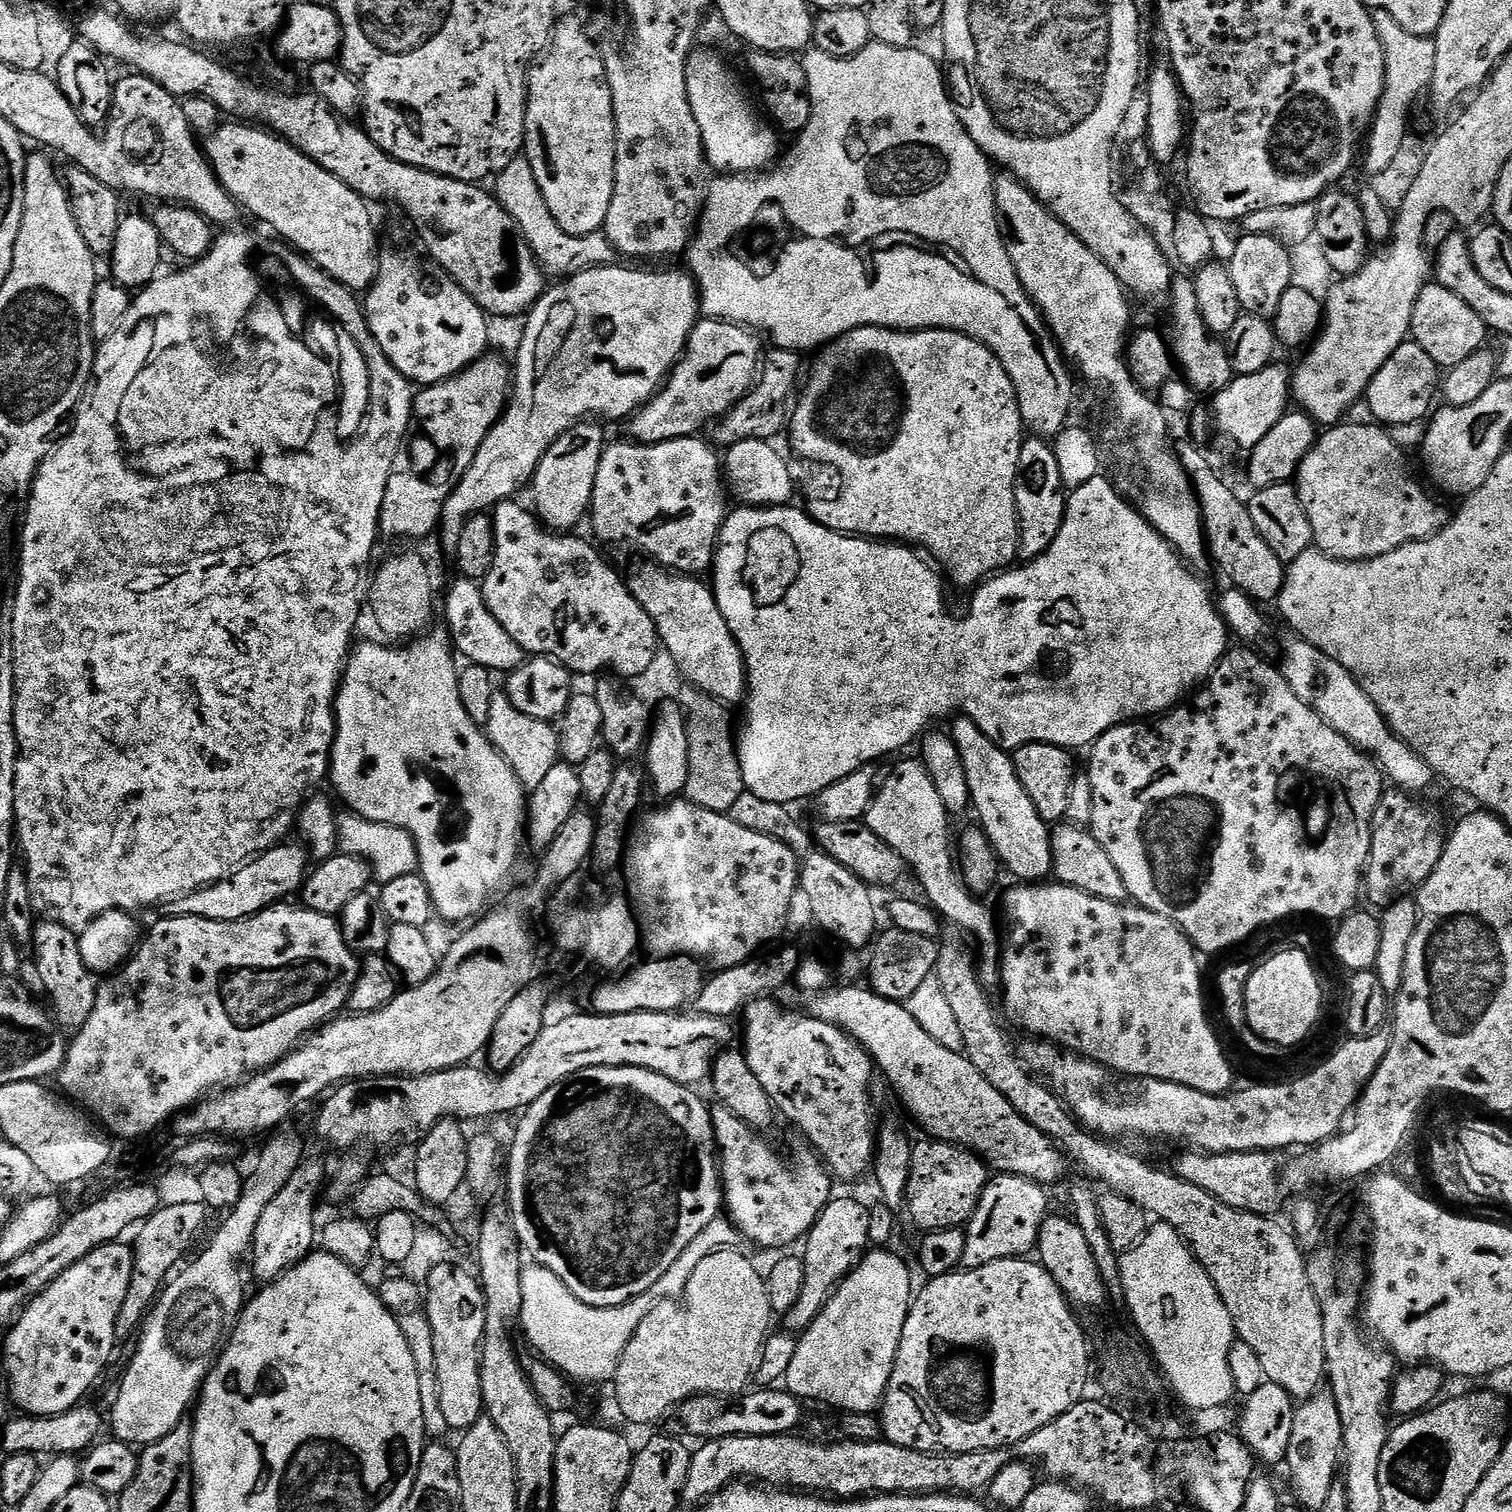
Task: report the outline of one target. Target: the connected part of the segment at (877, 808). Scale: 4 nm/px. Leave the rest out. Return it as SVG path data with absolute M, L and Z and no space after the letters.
M916 758L913 760L904 760L892 772L892 777L888 781L879 785L875 798L872 799L872 805L866 817L866 823L870 830L874 830L874 834L878 834L878 838L882 838L884 844L889 844L897 854L904 859L905 865L909 869L916 871L916 876L920 879L920 884L924 887L924 892L928 895L927 901L931 907L948 924L956 924L961 931L969 937L981 940L988 949L981 955L978 960L978 971L980 979L985 985L992 986L998 980L998 961L1001 949L998 944L998 920L992 917L992 912L983 904L981 897L975 892L971 892L967 884L964 883L964 877L961 869L958 867L957 857L954 855L954 840L952 844L952 832L948 829L950 817L946 806L942 806L942 798L938 795L938 786L934 786L934 782L930 778L930 774L926 770L926 766Z

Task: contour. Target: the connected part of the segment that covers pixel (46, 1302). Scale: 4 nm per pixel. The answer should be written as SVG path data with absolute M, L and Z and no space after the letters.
M113 1242L104 1244L100 1248L95 1248L90 1254L86 1254L78 1262L74 1262L66 1270L59 1272L56 1277L47 1286L33 1296L27 1304L21 1307L18 1315L11 1321L10 1327L7 1329L8 1337L4 1340L4 1372L8 1375L8 1385L6 1391L8 1399L13 1405L20 1407L21 1413L30 1416L57 1416L66 1410L76 1407L85 1399L84 1396L96 1384L96 1379L104 1372L104 1367L108 1364L108 1359L112 1356L112 1351L118 1347L116 1339L116 1323L118 1322L118 1310L122 1306L122 1302L126 1302L126 1294L130 1290L130 1282L132 1275L136 1269L136 1254L131 1243Z

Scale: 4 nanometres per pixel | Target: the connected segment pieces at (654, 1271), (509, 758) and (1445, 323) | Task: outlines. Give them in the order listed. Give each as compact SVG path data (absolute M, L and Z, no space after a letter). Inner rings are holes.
M591 1068L558 1082L558 1086L550 1086L550 1090L546 1090L538 1102L525 1108L519 1117L521 1120L512 1140L512 1153L506 1156L506 1203L512 1213L516 1239L521 1249L532 1255L535 1263L550 1269L582 1302L595 1308L613 1308L641 1296L654 1286L654 1282L658 1282L658 1278L662 1278L662 1274L666 1274L666 1270L670 1270L682 1250L686 1250L686 1246L690 1246L690 1242L694 1242L694 1238L721 1215L724 1190L720 1183L712 1114L709 1105L704 1105L692 1092L695 1091L689 1085L679 1084L645 1068Z
M502 690L492 693L486 735L489 742L504 755L504 761L514 770L525 790L538 787L545 780L550 766L554 766L561 759L559 731L547 720L530 718L530 714L514 710L510 698Z
M1435 282L1425 284L1418 294L1410 336L1418 346L1422 346L1422 350L1426 350L1426 354L1430 354L1430 358L1434 358L1436 365L1444 370L1458 366L1458 362L1466 362L1470 354L1474 354L1486 344L1486 329L1482 318L1478 318L1478 314L1474 314L1474 310L1470 310L1470 306L1466 306L1466 302L1458 298L1458 294Z

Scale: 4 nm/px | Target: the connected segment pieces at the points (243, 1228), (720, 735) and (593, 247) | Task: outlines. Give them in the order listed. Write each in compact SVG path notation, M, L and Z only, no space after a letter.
M280 1130L271 1137L272 1141L260 1152L256 1160L256 1169L244 1182L242 1198L235 1208L227 1213L228 1220L220 1224L220 1229L213 1236L212 1241L204 1248L204 1253L193 1262L189 1268L180 1268L178 1278L174 1278L161 1291L142 1331L139 1333L140 1345L120 1380L120 1389L116 1392L116 1401L112 1404L112 1432L118 1440L127 1440L133 1446L147 1446L166 1438L170 1430L185 1423L187 1414L193 1407L203 1380L208 1376L208 1369L216 1363L218 1353L223 1349L227 1339L232 1335L236 1319L246 1303L244 1296L244 1276L240 1273L240 1259L249 1255L254 1230L258 1226L258 1218L262 1218L262 1210L278 1198L278 1190L290 1182L294 1170L305 1159L304 1140L296 1132Z
M699 698L690 708L688 720L688 737L690 738L690 774L688 775L687 799L692 803L702 806L706 810L715 812L731 813L732 807L740 800L740 795L745 795L744 774L740 769L740 754L737 741L734 739L734 728L728 721L725 705L711 698Z
M525 158L512 160L507 170L495 177L494 184L496 184L496 188L494 187L496 199L514 218L520 235L528 241L537 260L551 275L553 272L554 275L560 276L556 278L567 278L591 268L610 268L617 263L616 247L607 236L595 234L572 237L558 226L558 222L554 220L547 208L546 199L535 180L534 170Z

